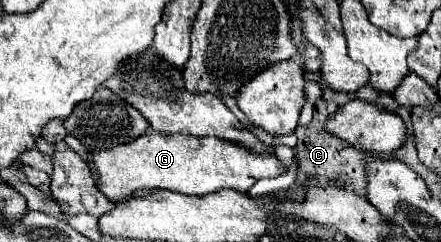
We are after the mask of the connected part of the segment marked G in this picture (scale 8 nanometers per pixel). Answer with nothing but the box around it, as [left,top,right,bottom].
[87,130,285,202]

